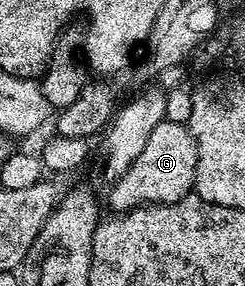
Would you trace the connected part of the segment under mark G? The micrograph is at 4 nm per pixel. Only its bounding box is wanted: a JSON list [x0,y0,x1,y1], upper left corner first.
[109,122,197,213]

